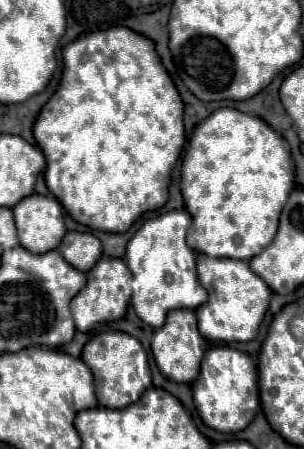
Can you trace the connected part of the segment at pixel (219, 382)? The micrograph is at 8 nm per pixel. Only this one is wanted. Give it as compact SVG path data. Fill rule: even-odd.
M217 345L205 351L201 373L193 383L193 401L205 425L221 433L245 429L259 409L257 367L251 357L227 345Z

